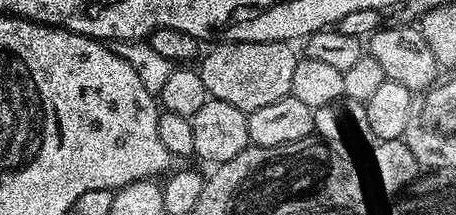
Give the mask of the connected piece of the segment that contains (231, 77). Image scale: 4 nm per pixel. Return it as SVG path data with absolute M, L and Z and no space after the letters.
M219 42L202 55L197 69L210 97L250 112L290 95L293 71L299 63L291 49L286 42Z

